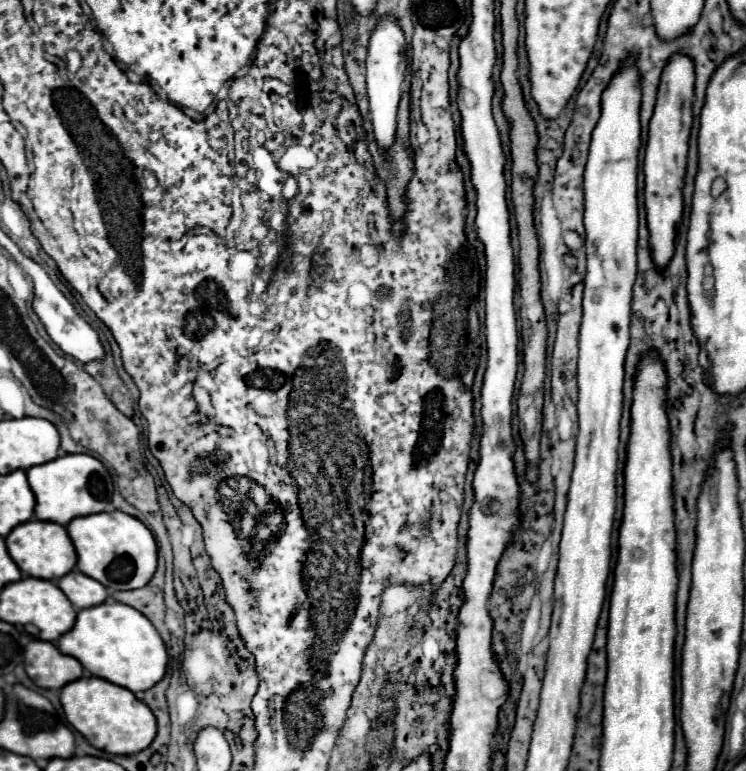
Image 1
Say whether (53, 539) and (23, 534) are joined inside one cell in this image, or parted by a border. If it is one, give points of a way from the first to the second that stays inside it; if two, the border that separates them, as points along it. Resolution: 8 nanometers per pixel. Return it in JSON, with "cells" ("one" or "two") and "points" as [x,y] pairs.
{"cells":"one","points":[[45,551]]}

